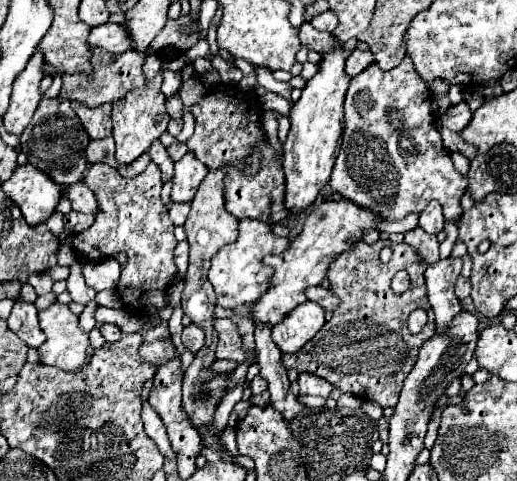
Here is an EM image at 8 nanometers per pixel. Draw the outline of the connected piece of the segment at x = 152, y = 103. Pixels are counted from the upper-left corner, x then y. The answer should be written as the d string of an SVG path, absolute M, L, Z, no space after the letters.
M148 83L144 87L138 87L134 91L126 93L126 99L114 101L112 109L112 123L114 123L114 141L116 141L116 161L118 165L130 165L136 161L152 141L156 141L168 127L170 115L166 113L166 97L160 91L160 83Z

